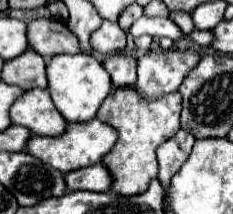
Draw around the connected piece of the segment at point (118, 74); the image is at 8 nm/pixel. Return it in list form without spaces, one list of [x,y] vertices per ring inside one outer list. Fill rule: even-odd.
[[[112,55],[104,61],[104,69],[112,77],[112,87],[132,87],[136,83],[136,59],[130,59],[126,55]]]

